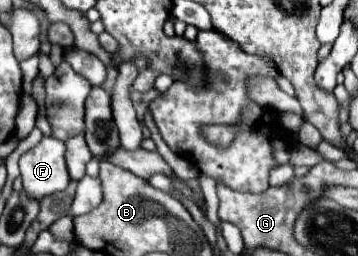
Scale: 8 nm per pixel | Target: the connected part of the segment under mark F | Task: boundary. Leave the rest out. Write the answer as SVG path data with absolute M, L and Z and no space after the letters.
M42 137L42 141L20 157L20 173L24 189L42 199L44 195L64 191L70 183L66 171L66 143L56 137Z

